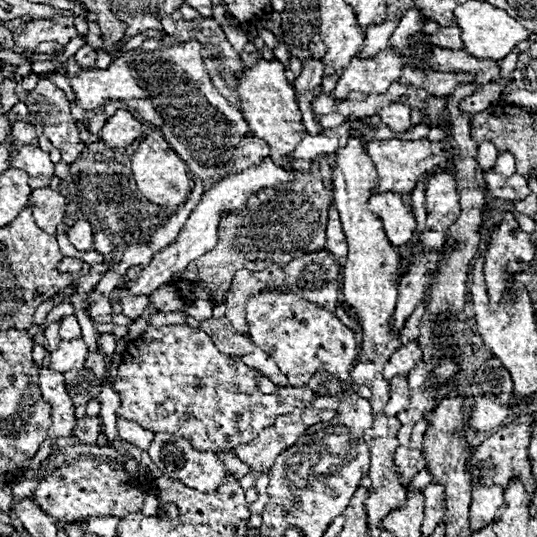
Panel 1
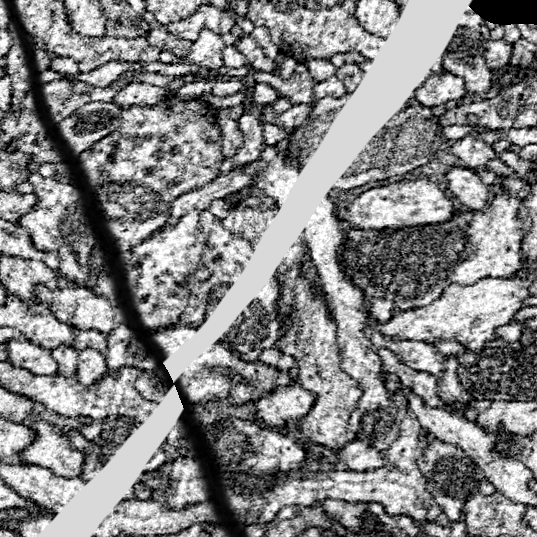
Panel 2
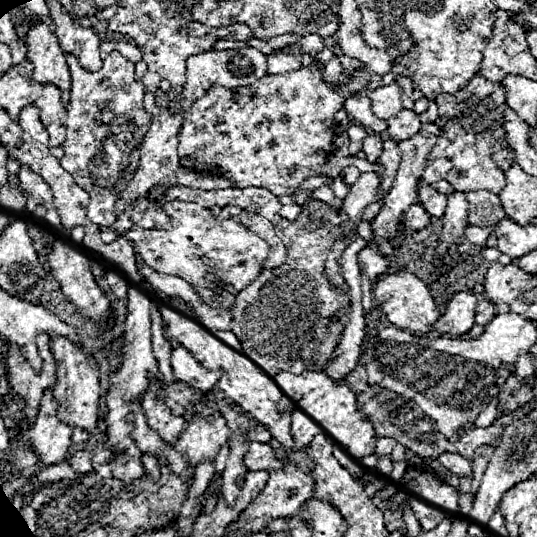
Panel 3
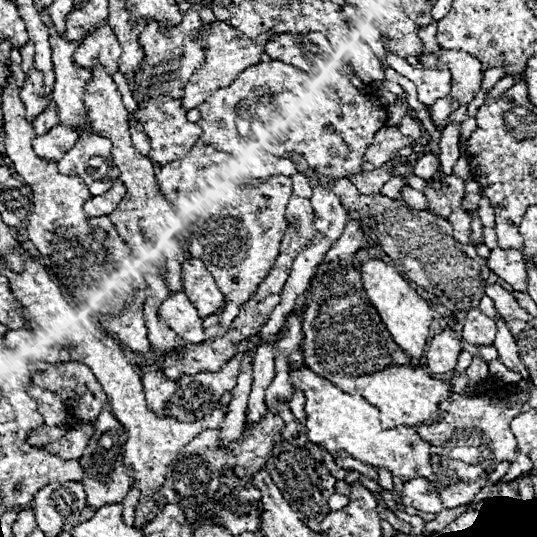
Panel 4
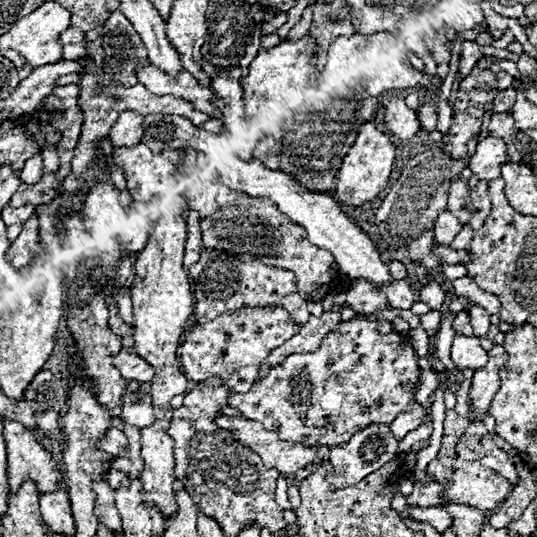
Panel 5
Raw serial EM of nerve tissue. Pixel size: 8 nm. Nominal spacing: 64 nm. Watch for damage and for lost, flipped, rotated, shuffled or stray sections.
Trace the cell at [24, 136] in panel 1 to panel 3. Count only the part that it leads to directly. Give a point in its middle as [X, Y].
[534, 262]

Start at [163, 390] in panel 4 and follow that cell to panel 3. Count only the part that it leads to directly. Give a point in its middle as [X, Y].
[266, 458]

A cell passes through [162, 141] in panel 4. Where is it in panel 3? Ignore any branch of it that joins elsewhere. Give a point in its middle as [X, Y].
[104, 126]

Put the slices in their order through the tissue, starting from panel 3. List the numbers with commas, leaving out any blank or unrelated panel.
3, 1, 5, 2, 4

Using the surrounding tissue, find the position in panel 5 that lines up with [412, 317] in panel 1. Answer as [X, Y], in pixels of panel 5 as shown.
[120, 329]

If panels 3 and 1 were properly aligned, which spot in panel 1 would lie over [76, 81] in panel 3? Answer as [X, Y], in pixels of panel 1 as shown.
[317, 536]

